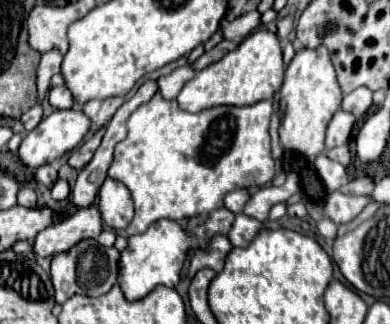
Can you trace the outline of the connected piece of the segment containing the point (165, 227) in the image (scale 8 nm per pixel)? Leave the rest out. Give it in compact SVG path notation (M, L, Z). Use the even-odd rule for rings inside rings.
M219 208L211 212L207 218L195 216L189 220L189 230L181 230L181 226L173 220L159 220L145 234L137 234L129 238L127 248L119 256L119 286L129 302L145 298L157 284L175 288L181 276L183 262L187 258L189 248L203 248L211 236L227 234L233 222L233 212L227 208Z

